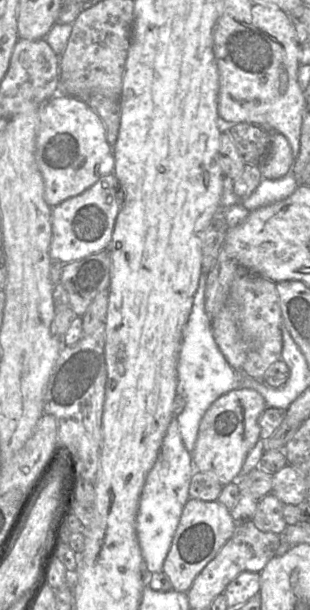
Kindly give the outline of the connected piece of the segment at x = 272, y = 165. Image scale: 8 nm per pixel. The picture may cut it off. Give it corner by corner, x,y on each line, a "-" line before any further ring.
270,132
270,146
259,168
263,178
275,180
286,175
294,162
294,156
286,137
279,132

